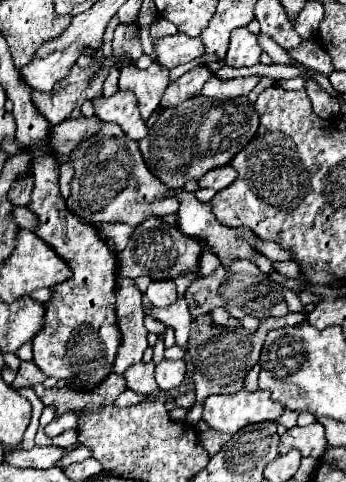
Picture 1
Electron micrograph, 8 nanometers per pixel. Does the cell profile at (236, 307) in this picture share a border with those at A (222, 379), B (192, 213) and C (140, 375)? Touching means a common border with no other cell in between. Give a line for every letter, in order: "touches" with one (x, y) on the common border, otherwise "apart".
A: touches (274, 316)
B: touches (233, 262)
C: apart

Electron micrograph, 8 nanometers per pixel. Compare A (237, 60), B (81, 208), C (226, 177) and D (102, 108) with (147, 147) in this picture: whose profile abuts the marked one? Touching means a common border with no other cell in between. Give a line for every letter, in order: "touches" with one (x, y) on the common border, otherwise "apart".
A: apart
B: touches (149, 169)
C: touches (212, 168)
D: touches (144, 137)

